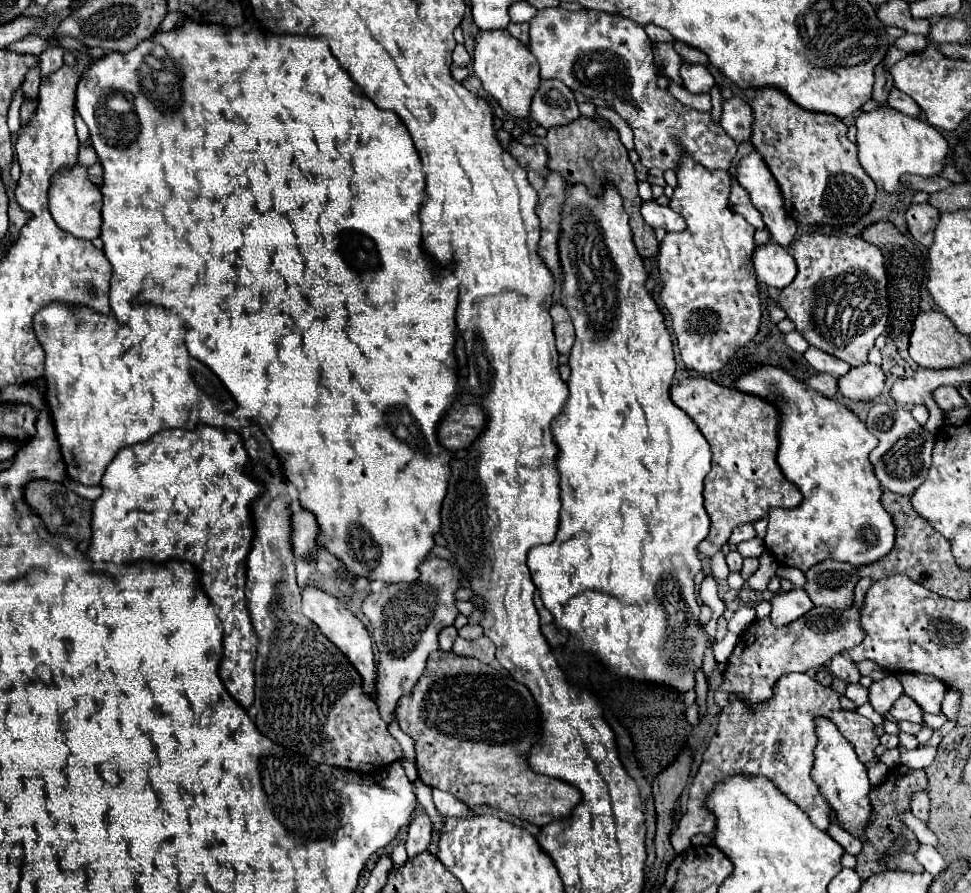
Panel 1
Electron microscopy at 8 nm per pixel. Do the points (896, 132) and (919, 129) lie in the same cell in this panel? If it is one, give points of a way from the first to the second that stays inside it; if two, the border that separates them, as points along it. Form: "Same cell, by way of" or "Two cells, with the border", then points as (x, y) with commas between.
Same cell, by way of (911, 135)

